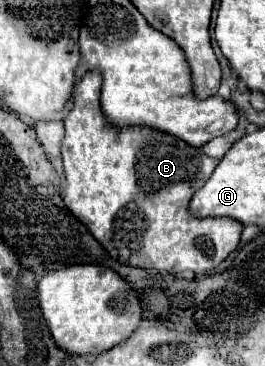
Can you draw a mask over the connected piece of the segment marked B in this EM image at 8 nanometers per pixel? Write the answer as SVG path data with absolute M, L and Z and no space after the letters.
M88 71L74 91L72 109L64 117L64 141L60 143L66 181L62 185L62 199L66 207L82 221L88 231L102 243L102 247L118 261L130 267L156 269L178 273L184 269L198 273L210 273L218 263L222 263L240 243L244 225L230 217L194 217L188 209L192 195L210 179L218 165L218 159L202 153L200 147L192 147L186 141L168 135L164 131L132 125L116 127L112 125L100 107L100 87L102 75L98 71Z

